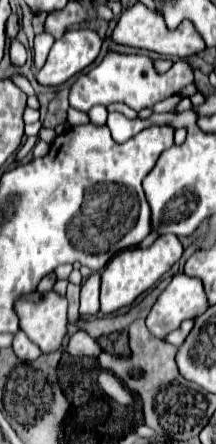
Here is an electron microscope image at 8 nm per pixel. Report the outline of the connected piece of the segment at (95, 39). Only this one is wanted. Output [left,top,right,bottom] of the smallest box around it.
[38,28,102,86]

